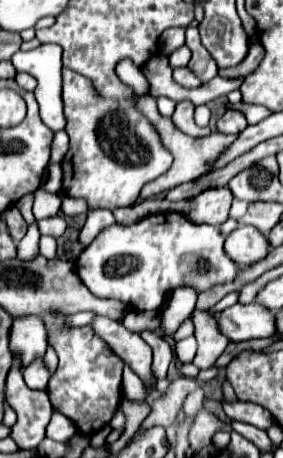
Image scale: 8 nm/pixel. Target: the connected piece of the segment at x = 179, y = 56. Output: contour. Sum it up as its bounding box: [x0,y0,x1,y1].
[168,46,190,68]

